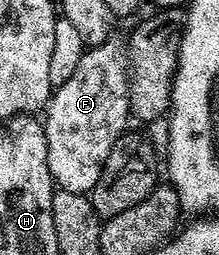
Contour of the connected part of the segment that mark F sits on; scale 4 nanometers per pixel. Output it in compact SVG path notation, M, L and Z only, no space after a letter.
M115 37L104 42L89 46L78 61L78 69L62 86L53 90L44 111L43 125L47 143L47 168L50 169L55 186L74 194L89 194L93 185L100 179L101 169L109 151L120 136L125 132L127 121L130 121L128 106L128 72L122 66L126 59L126 47Z

